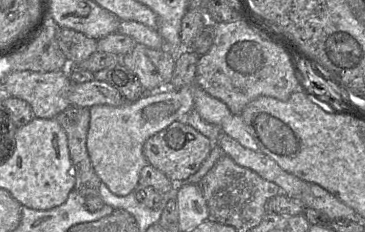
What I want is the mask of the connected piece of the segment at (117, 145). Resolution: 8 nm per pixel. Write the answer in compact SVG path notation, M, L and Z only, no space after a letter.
M192 85L180 89L159 89L149 97L140 97L119 107L91 107L86 145L92 166L101 182L116 196L133 192L139 184L142 168L148 164L143 154L145 141L174 121L183 122L184 116L193 107Z

